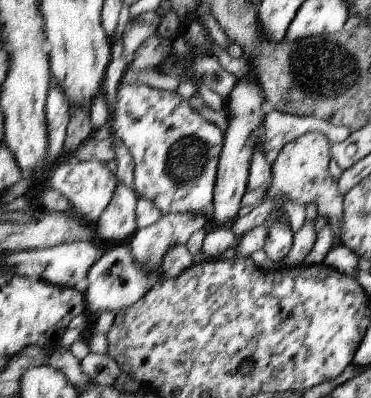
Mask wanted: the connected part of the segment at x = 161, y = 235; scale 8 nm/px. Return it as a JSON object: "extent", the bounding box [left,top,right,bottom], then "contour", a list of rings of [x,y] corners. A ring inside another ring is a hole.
{"extent":[128,212,211,272],"contour":[[[184,212],[184,214],[170,213],[163,214],[160,219],[147,228],[139,229],[135,232],[132,238],[128,241],[130,249],[133,250],[134,260],[138,260],[138,264],[144,268],[144,272],[156,272],[161,268],[164,256],[168,248],[176,246],[176,244],[186,245],[192,234],[201,228],[208,228],[211,221],[202,216],[200,212]]]}

